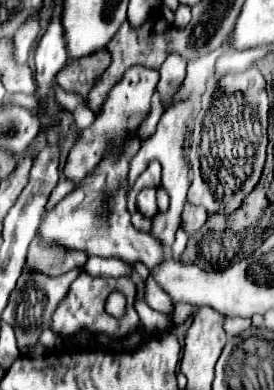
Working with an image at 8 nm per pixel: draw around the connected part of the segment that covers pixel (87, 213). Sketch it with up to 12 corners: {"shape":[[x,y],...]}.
{"shape":[[102,160],[42,220],[46,244],[154,268],[162,246],[130,222],[128,160]]}

